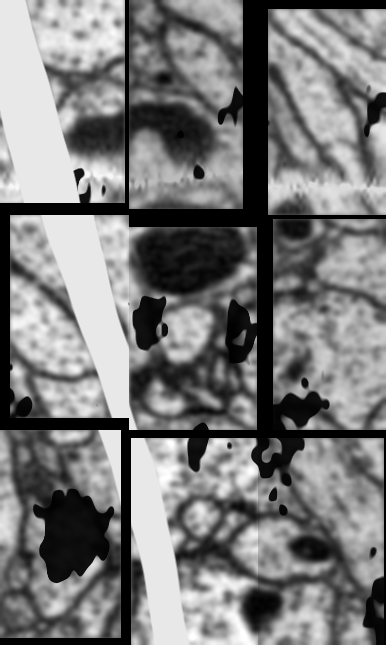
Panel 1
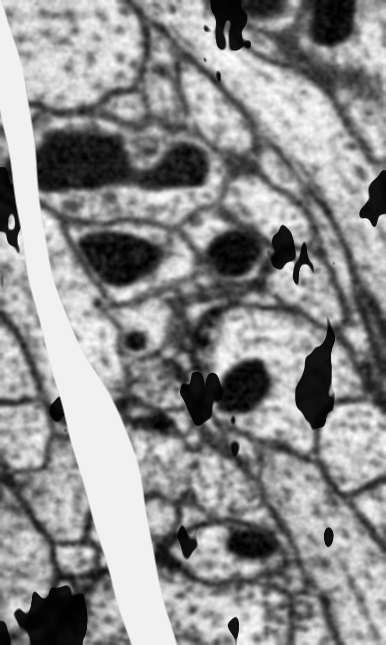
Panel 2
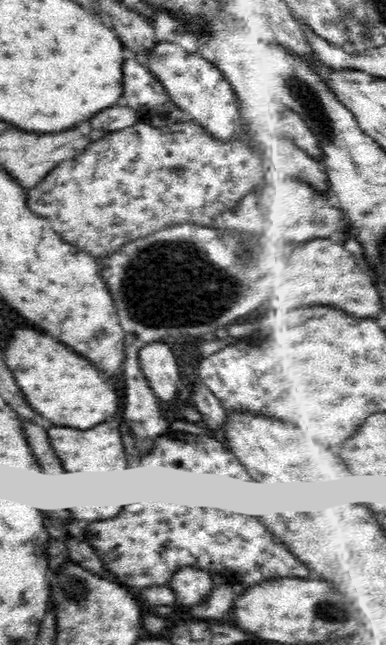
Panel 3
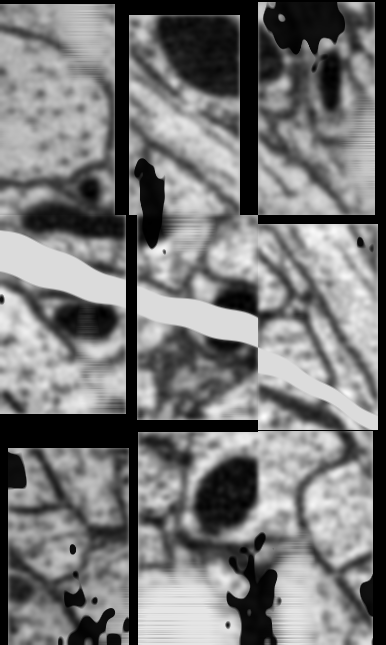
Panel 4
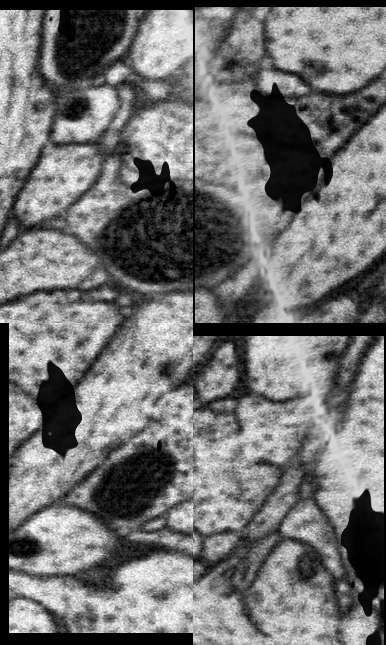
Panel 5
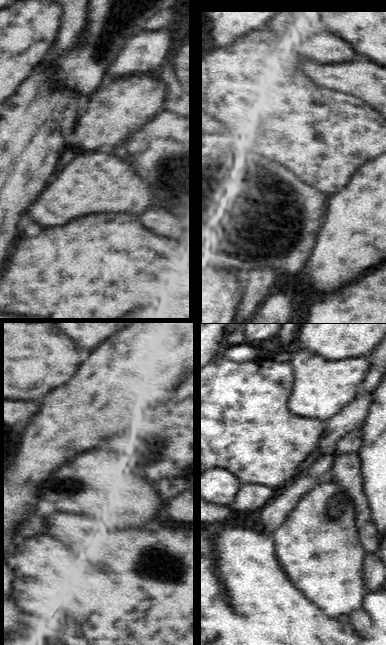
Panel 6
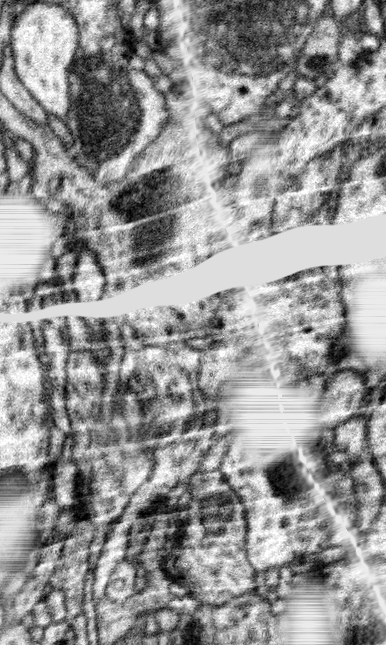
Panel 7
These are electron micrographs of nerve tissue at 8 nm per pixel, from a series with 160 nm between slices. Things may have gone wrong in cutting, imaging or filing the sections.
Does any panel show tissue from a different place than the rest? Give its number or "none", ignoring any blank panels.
7

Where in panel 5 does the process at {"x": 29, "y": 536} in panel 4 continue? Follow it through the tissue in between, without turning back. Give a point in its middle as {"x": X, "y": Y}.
{"x": 271, "y": 432}

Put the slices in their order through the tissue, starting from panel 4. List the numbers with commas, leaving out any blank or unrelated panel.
4, 2, 1, 3, 6, 5

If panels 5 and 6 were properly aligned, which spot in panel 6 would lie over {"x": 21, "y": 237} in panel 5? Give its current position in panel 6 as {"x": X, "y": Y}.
{"x": 71, "y": 148}

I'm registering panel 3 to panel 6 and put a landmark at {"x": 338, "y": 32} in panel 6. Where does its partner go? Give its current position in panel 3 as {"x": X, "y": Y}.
{"x": 99, "y": 90}

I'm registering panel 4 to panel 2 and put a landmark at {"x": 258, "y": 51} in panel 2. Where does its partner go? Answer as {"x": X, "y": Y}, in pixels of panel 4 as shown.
{"x": 222, "y": 108}

